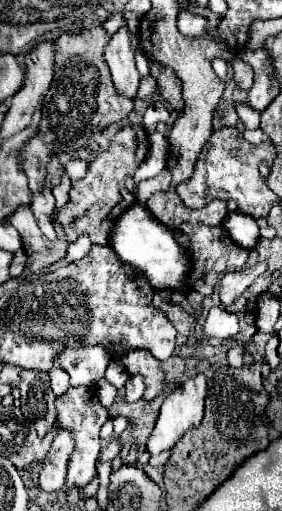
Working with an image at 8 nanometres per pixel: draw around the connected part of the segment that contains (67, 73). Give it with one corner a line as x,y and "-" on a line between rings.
100,25
90,27
90,31
84,29
80,33
62,33
54,41
54,47
56,47
54,81
44,99
38,133
22,149
24,171
28,175
30,189
34,193
44,191
48,161
52,157
50,145
56,145
58,139
72,137
72,151
78,151
80,147
86,147
88,139
96,131
102,131
104,127
126,119
134,107
134,99
120,95
112,83
108,63
104,61
104,47
108,45
108,41
110,41
110,35

